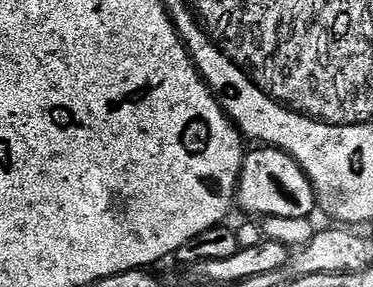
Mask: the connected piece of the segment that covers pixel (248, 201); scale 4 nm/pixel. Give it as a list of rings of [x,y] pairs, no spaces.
[[[264,147],[262,151],[250,152],[243,160],[240,174],[240,203],[245,209],[260,214],[260,217],[304,219],[313,218],[314,212],[320,206],[318,190],[314,188],[313,180],[307,170],[295,161],[285,149]]]

